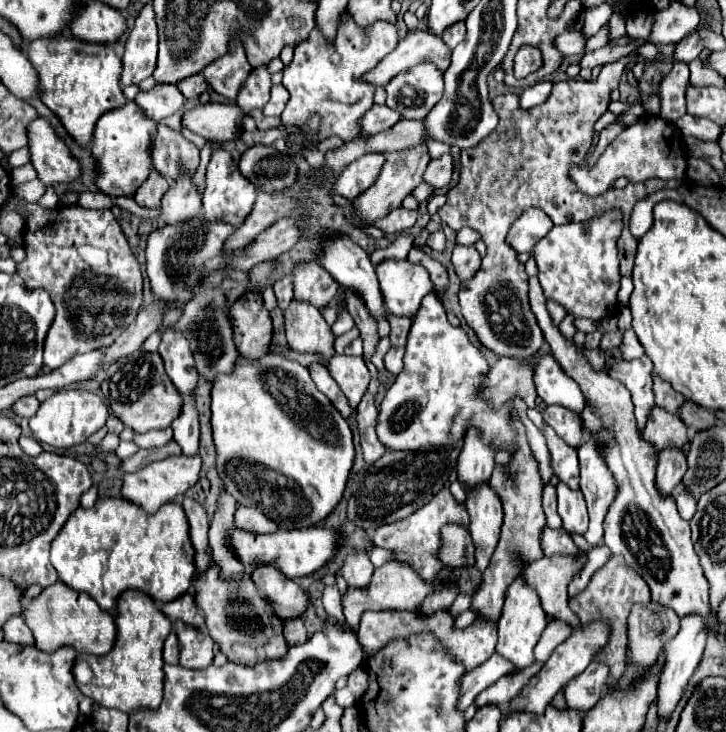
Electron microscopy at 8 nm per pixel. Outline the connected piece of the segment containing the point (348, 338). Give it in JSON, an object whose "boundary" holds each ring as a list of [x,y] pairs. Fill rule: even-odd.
{"boundary":[[[352,328],[350,332],[346,332],[346,334],[342,334],[342,336],[338,336],[336,338],[336,344],[334,344],[334,348],[336,348],[336,354],[344,354],[344,348],[354,340],[354,338],[358,338],[358,330],[356,328]]]}

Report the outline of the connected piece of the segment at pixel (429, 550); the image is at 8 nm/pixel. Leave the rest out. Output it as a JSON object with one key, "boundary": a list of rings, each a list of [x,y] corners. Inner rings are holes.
{"boundary":[[[442,488],[428,504],[418,508],[418,512],[412,512],[404,520],[398,520],[394,524],[384,524],[382,528],[378,528],[374,534],[374,544],[382,546],[382,548],[396,550],[398,560],[410,562],[424,580],[432,580],[440,572],[440,568],[444,568],[434,558],[434,552],[440,546],[440,528],[448,522],[464,522],[466,524],[466,520],[468,520],[468,514],[466,514],[464,506],[456,502],[456,498],[450,494],[448,488]]]}

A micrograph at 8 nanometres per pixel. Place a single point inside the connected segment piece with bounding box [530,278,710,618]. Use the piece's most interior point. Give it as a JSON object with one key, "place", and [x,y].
{"place":[646,529]}

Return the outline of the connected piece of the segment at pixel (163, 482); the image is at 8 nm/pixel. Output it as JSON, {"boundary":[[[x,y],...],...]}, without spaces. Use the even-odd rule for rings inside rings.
{"boundary":[[[170,456],[166,460],[148,464],[146,468],[138,472],[124,474],[124,486],[122,486],[122,496],[128,498],[130,502],[136,502],[142,506],[146,512],[156,512],[162,504],[174,502],[180,496],[184,496],[200,478],[200,456]]]}

